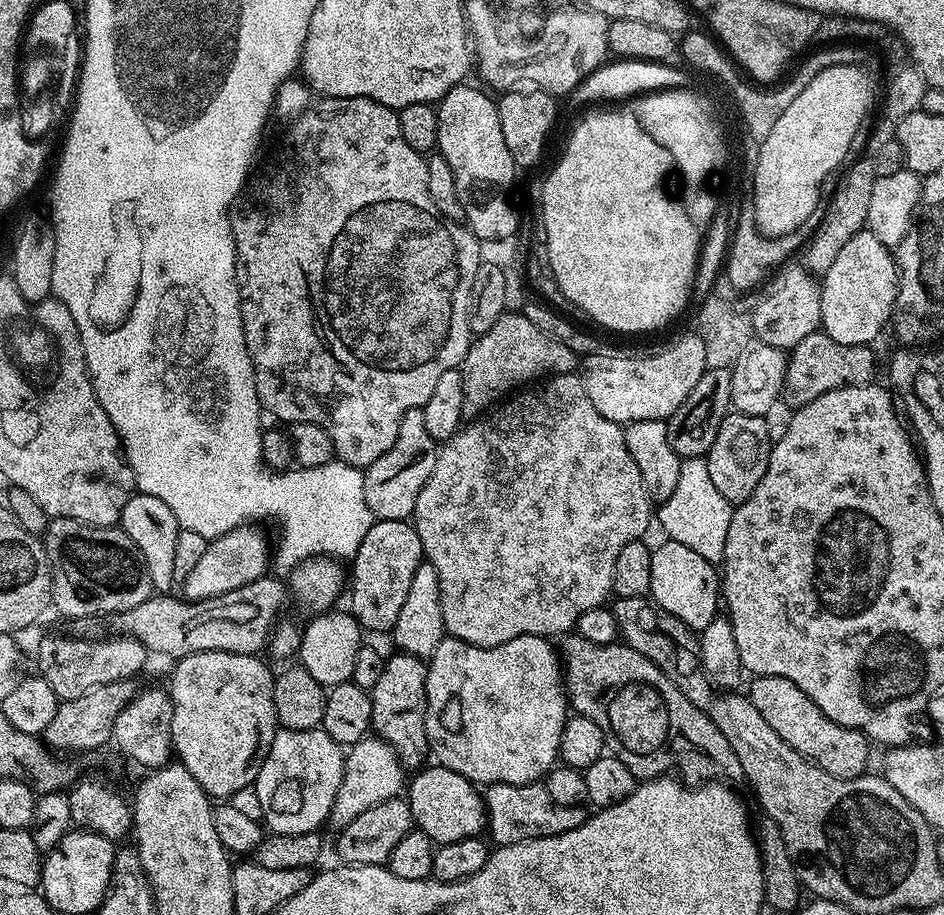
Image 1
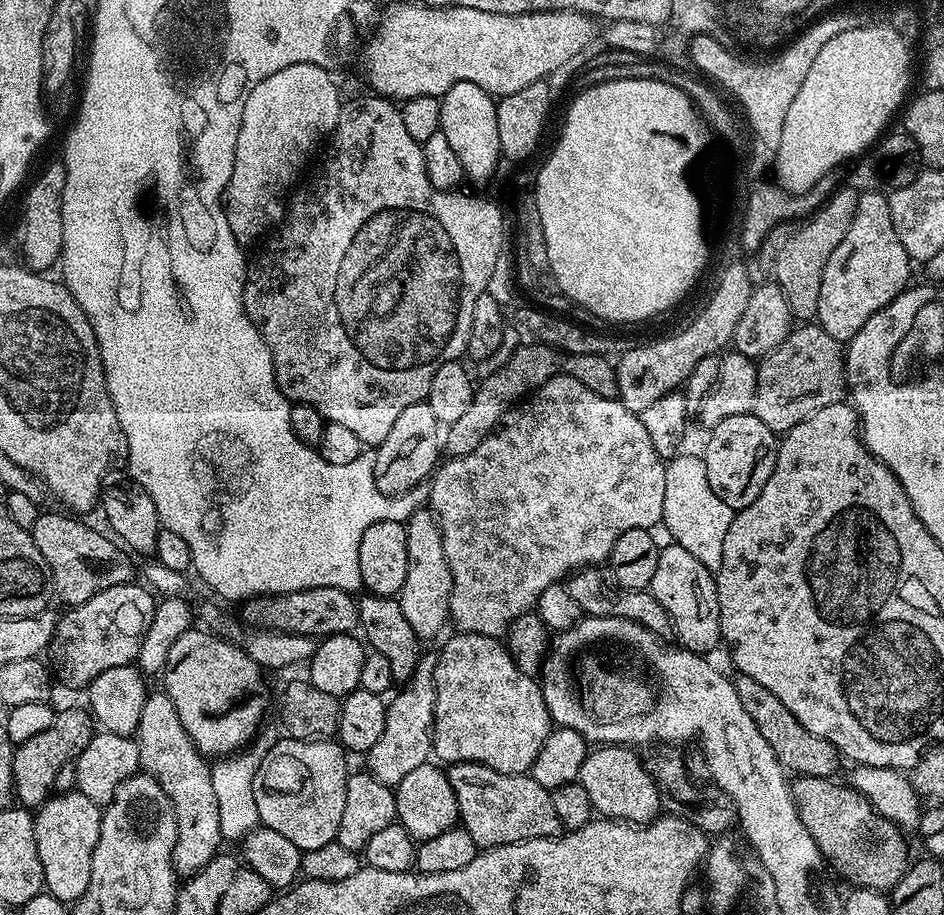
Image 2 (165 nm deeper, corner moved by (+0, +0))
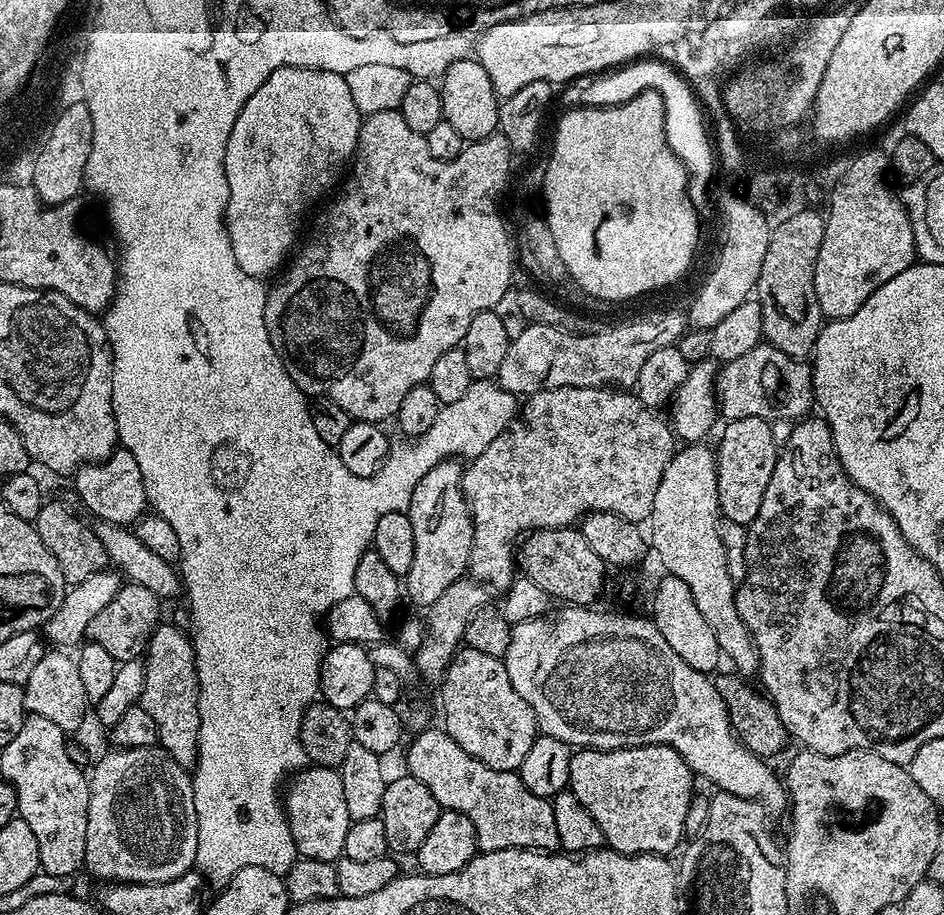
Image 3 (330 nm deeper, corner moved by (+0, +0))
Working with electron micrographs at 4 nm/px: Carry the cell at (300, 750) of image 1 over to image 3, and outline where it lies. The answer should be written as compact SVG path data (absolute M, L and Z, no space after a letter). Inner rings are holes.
M308 766L291 777L292 785L283 793L282 803L288 814L288 825L296 839L296 851L309 860L337 861L343 857L346 830L353 820L346 810L342 778L335 768Z

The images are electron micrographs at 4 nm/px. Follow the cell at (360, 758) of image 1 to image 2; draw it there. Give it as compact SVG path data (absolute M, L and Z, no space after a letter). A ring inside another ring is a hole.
M428 654L421 655L414 674L401 688L404 689L400 693L397 691L391 697L393 700L387 701L386 730L382 734L382 738L378 738L378 742L374 742L374 746L366 753L366 760L369 764L367 767L372 776L378 778L378 782L389 786L400 784L402 778L406 778L406 774L411 774L414 770L418 770L418 766L429 763L430 757L433 755L432 731L436 717L436 656L432 654L430 656Z

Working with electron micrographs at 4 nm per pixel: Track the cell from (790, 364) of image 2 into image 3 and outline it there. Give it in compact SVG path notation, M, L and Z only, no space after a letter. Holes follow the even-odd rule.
M761 342L742 358L727 361L716 378L716 403L725 421L738 418L762 418L769 422L796 422L814 408L812 370L803 359L782 354L773 344Z

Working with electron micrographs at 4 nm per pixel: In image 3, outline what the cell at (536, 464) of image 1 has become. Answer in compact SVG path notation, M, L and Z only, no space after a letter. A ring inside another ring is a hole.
M566 386L554 390L542 390L527 397L523 401L522 411L516 419L509 424L506 430L502 430L502 434L498 434L498 438L494 438L494 442L490 442L490 446L486 446L486 450L482 450L482 454L478 454L464 468L462 490L468 503L468 509L472 512L472 529L474 530L474 542L472 543L472 553L468 563L471 579L480 581L481 584L492 590L495 590L495 588L507 590L511 587L518 572L518 560L514 555L514 549L521 537L527 533L535 532L538 528L571 528L590 512L609 512L610 514L618 514L627 520L647 521L654 510L654 493L658 491L658 482L662 482L662 474L668 463L672 461L677 448L678 441L669 421L665 417L663 420L660 414L657 414L651 408L647 408L639 396L631 391L617 390L612 386L602 388Z

